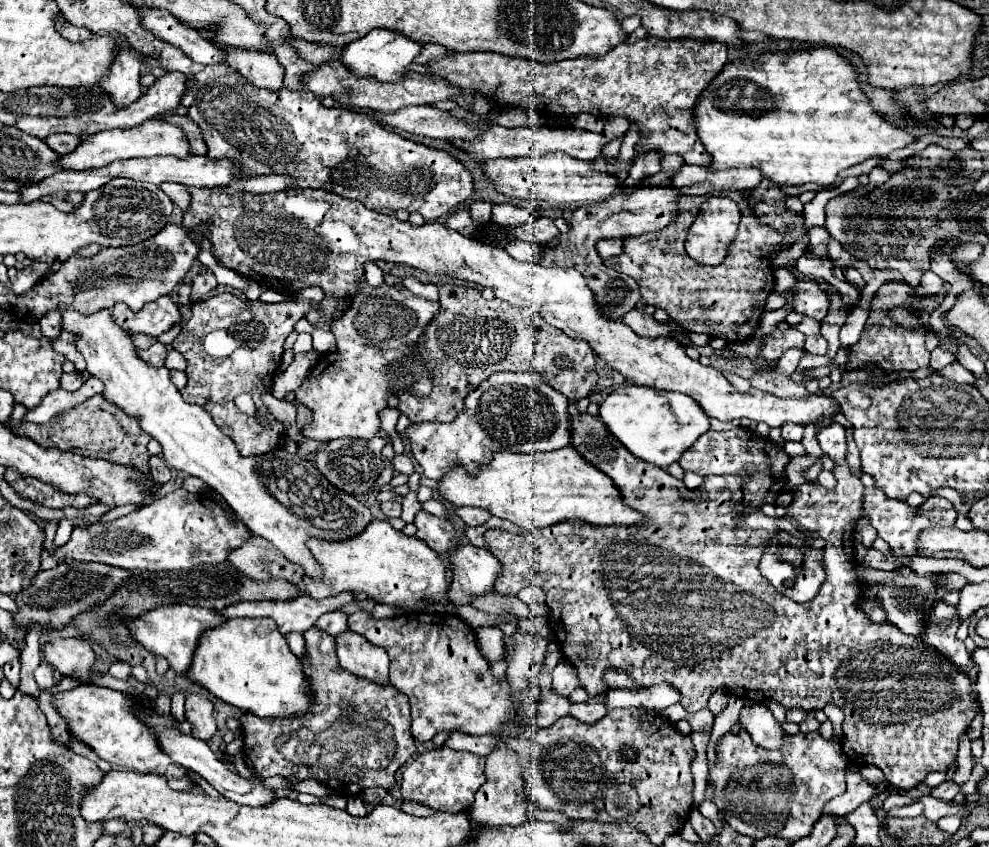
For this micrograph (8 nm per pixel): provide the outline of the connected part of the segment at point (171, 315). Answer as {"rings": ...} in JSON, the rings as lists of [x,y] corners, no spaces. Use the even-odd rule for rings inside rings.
{"rings":[[[169,296],[145,304],[139,312],[129,310],[125,304],[113,306],[113,322],[127,332],[141,332],[147,336],[159,336],[167,332],[175,322],[181,322],[181,312]]]}

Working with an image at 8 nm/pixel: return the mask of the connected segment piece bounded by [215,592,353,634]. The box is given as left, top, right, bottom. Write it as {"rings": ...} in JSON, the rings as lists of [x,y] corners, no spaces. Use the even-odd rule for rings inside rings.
{"rings":[[[341,592],[333,598],[313,600],[311,596],[299,596],[297,600],[279,602],[279,600],[259,600],[259,602],[241,602],[235,604],[235,608],[223,608],[215,610],[223,618],[237,618],[237,616],[249,616],[259,618],[267,616],[273,618],[277,624],[277,630],[281,634],[287,632],[305,632],[315,624],[315,620],[329,610],[339,610],[341,606],[351,602],[353,592]]]}

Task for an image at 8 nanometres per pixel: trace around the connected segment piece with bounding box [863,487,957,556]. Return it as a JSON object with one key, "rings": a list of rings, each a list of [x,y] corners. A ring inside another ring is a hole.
{"rings":[[[877,487],[865,488],[865,502],[863,508],[869,514],[869,524],[877,530],[877,534],[889,544],[891,552],[895,556],[915,556],[917,546],[917,532],[921,528],[927,528],[929,524],[941,524],[941,526],[953,526],[957,518],[957,510],[943,510],[947,502],[943,498],[931,498],[921,508],[913,508],[906,502],[888,499],[882,490]]]}

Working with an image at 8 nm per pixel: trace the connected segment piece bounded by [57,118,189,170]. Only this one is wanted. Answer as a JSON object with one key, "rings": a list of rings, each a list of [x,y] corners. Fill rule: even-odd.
{"rings":[[[147,120],[145,124],[139,124],[135,128],[129,130],[113,130],[113,132],[97,132],[89,138],[81,138],[81,142],[77,144],[77,148],[69,154],[63,154],[61,160],[57,160],[57,164],[61,164],[61,168],[65,170],[91,170],[91,168],[103,168],[115,160],[125,160],[125,158],[151,158],[151,156],[177,156],[177,158],[187,158],[189,156],[189,142],[185,138],[185,134],[165,122],[165,120]]]}

